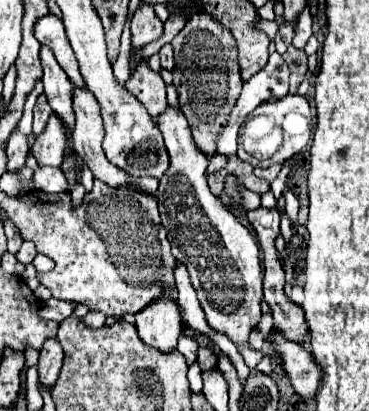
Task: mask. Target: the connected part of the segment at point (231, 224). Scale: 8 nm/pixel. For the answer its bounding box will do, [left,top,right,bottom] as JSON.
[156,106,264,370]

